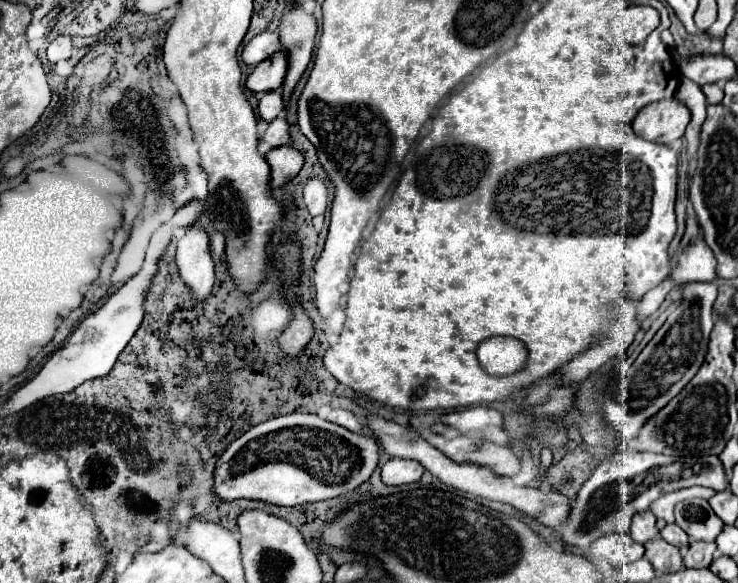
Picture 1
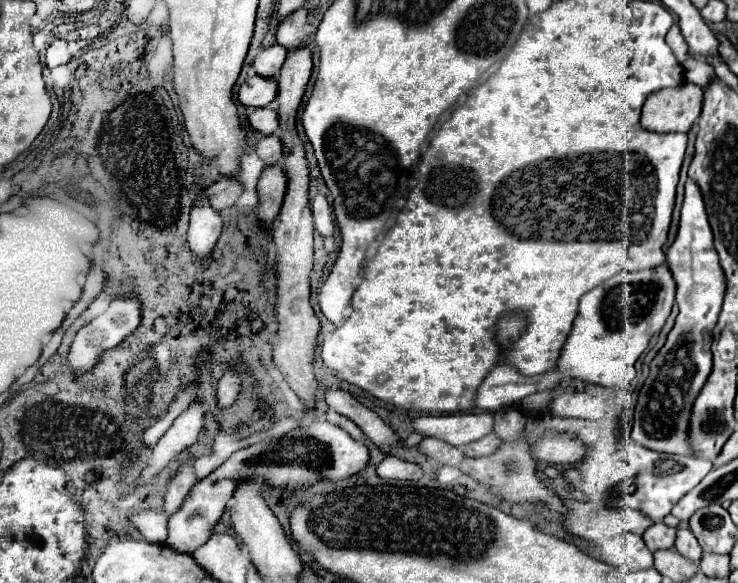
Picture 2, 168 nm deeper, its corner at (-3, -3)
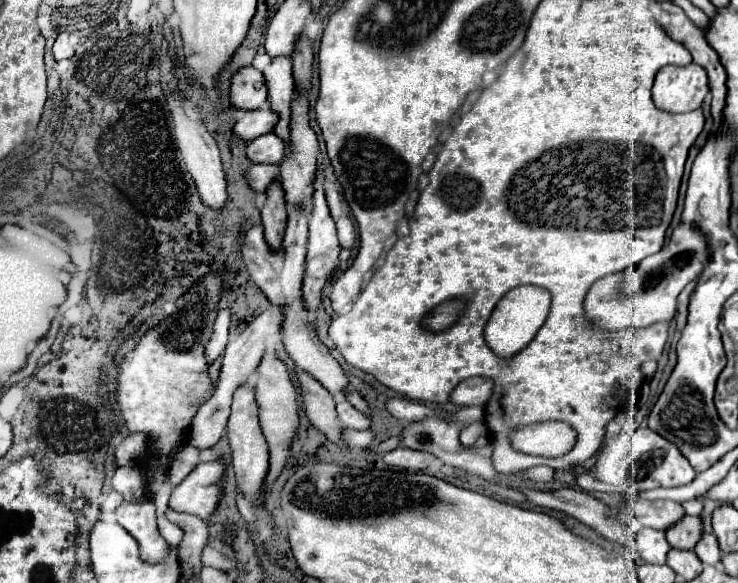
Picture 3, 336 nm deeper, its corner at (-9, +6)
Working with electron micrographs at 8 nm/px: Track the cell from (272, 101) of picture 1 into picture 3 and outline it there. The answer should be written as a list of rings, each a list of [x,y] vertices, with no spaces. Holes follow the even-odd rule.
[[[252,109],[252,111],[244,111],[244,115],[236,121],[234,133],[244,141],[252,141],[260,135],[274,131],[276,123],[278,123],[276,111],[272,111],[272,109]]]

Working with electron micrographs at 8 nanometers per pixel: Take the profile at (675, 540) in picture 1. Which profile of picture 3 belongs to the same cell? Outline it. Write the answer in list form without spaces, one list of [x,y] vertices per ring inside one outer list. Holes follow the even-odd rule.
[[[702,533],[694,551],[696,551],[698,559],[706,565],[718,565],[720,563],[720,547],[718,547],[716,537],[710,535],[710,533]]]

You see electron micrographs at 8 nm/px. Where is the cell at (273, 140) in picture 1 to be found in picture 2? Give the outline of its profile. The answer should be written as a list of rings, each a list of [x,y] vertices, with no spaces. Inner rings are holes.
[[[276,134],[264,136],[256,144],[256,154],[264,160],[266,166],[274,166],[274,164],[282,162],[282,142],[280,142],[280,138]]]

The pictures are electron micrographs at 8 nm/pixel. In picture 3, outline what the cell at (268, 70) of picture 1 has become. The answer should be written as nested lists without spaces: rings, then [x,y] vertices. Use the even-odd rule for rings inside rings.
[[[242,67],[232,77],[232,91],[230,101],[238,109],[258,109],[268,99],[268,87],[264,75],[254,67]]]

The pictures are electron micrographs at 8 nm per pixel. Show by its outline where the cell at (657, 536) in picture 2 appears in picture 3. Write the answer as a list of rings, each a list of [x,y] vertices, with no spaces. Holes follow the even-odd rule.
[[[682,517],[678,523],[666,529],[666,539],[674,549],[694,549],[702,533],[700,517]]]

